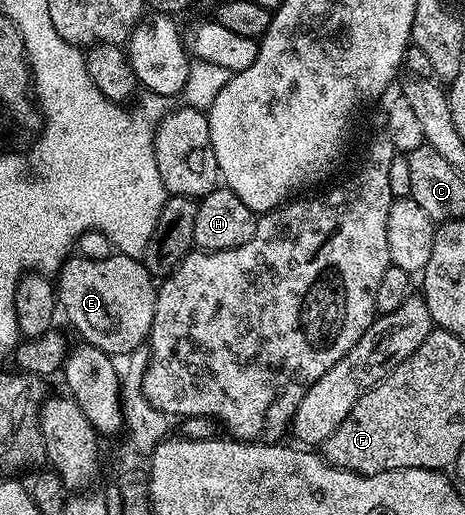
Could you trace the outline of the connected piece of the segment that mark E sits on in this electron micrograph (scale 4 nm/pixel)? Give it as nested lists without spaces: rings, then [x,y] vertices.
[[[110,252],[107,258],[77,258],[71,256],[62,264],[56,274],[56,302],[66,313],[68,321],[74,325],[81,341],[87,346],[95,346],[105,354],[132,352],[149,339],[152,320],[156,316],[158,292],[156,282],[146,270],[146,263],[126,254]]]

